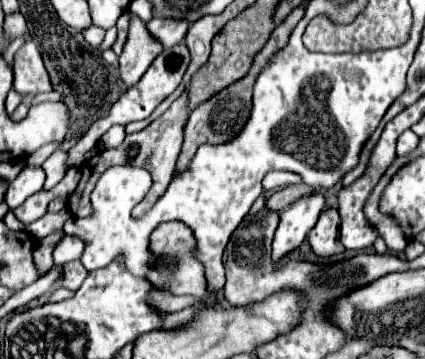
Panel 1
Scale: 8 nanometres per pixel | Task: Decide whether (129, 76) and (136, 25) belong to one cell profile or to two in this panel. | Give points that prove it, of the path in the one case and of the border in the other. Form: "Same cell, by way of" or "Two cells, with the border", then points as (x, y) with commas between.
Same cell, by way of (140, 66)

